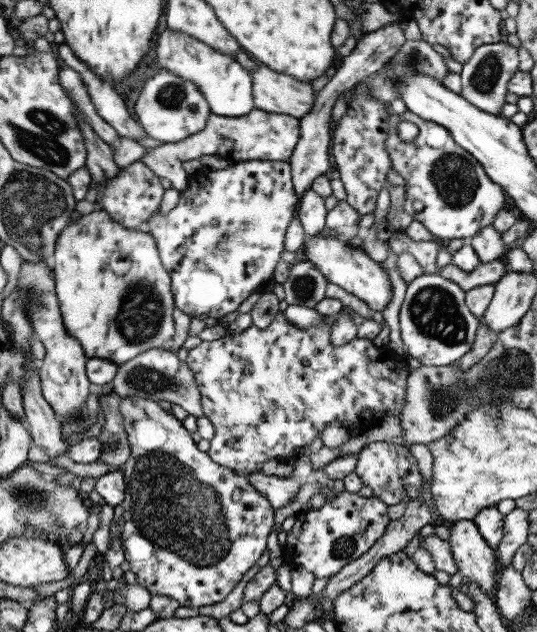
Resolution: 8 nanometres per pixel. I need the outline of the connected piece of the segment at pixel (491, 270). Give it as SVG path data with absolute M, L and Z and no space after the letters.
M501 257L486 264L480 263L470 272L464 272L450 262L446 266L439 268L437 273L442 278L450 280L450 282L455 282L463 291L467 291L474 287L492 283L495 284L495 282L507 272L508 270L506 270Z

